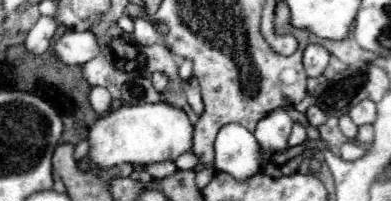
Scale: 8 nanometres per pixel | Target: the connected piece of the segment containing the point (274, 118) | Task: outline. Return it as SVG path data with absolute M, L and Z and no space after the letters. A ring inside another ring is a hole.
M284 108L272 110L258 122L254 136L268 156L282 154L288 150L288 136L290 136L292 124L294 122Z

